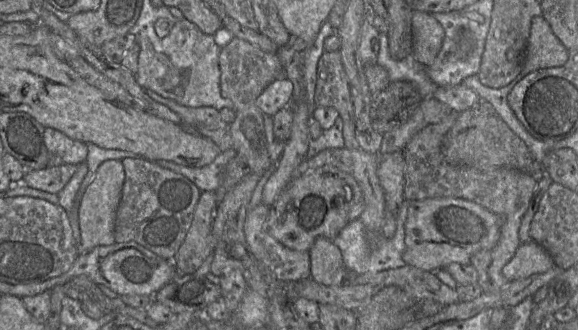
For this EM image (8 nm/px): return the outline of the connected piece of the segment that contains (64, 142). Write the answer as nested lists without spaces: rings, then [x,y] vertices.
[[[45,128],[44,143],[48,150],[48,167],[80,164],[87,159],[87,143],[71,139],[56,129]]]

